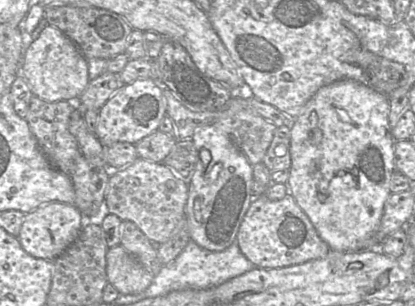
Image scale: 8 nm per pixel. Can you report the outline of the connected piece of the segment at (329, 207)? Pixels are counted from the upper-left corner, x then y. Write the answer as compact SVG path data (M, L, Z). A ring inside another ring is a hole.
M353 79L336 80L321 87L291 124L291 159L288 192L305 212L320 238L331 251L358 252L380 249L376 233L384 205L392 194L396 140L389 126L389 99L384 94Z

